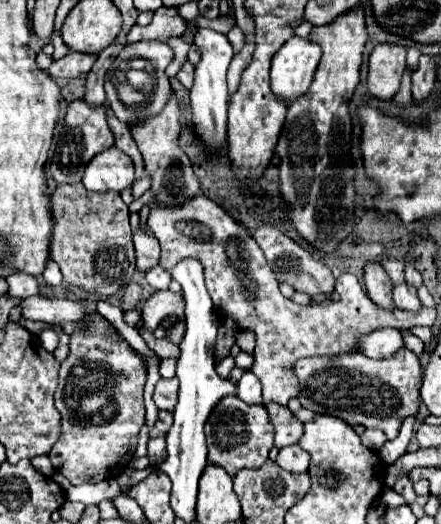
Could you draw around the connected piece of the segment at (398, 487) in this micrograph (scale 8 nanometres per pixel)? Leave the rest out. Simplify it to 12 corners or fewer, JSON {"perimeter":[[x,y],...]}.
{"perimeter":[[400,477],[394,491],[406,499],[408,505],[414,503],[416,493],[408,477]]}

